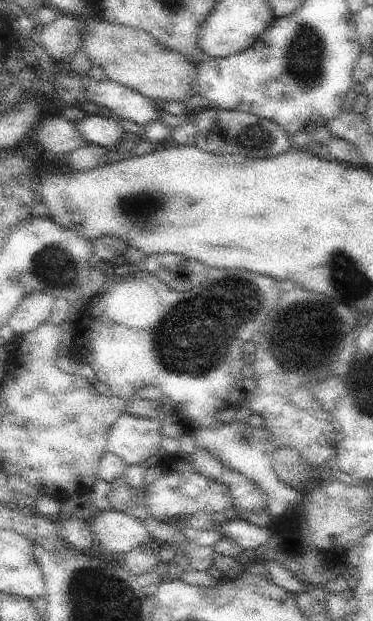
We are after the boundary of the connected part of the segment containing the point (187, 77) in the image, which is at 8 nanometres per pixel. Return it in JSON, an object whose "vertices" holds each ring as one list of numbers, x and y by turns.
{"vertices":[[100,16,82,20,84,23,83,34,81,34,81,50,87,54,87,58,101,66,109,80,117,82,126,88,131,88,143,96,149,96,153,102,161,99,165,101,180,101,184,103,187,99,196,94,195,86,200,70,200,64,184,57,182,53,176,53,172,49,162,46,145,30,132,28,123,24,114,24,105,21]]}

